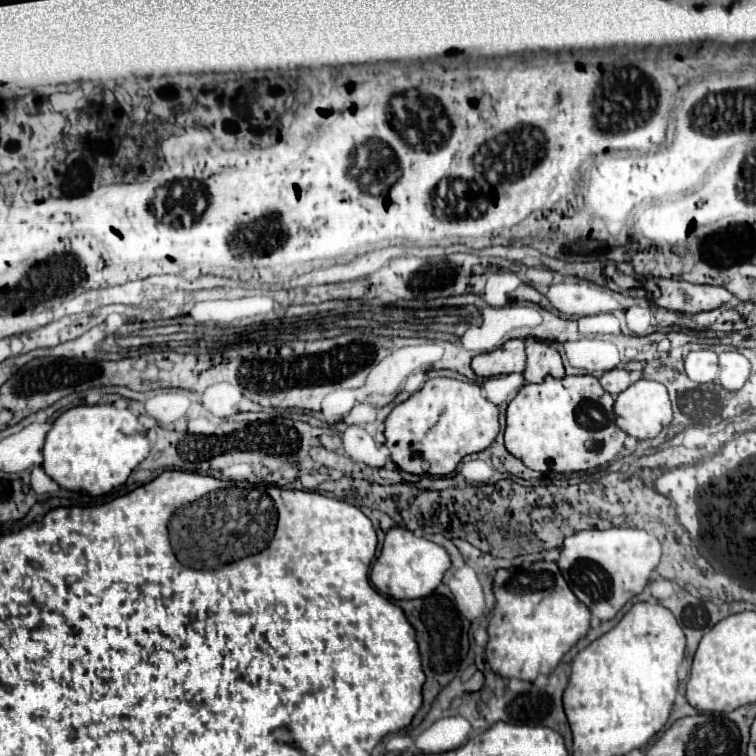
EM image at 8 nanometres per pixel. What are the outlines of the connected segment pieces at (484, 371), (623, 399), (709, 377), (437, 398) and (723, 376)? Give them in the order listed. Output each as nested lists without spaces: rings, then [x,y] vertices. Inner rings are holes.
[[[507,340],[501,348],[479,354],[471,362],[471,370],[481,378],[523,372],[523,366],[525,366],[523,340]]]
[[[641,378],[635,384],[631,384],[629,388],[625,388],[615,398],[613,412],[617,416],[617,426],[637,440],[647,440],[647,438],[659,436],[663,426],[667,426],[671,422],[671,416],[673,416],[667,388],[663,384],[659,384],[655,380],[647,380],[647,378]]]
[[[713,350],[689,352],[685,358],[685,372],[695,382],[713,382],[717,378],[717,354]]]
[[[431,378],[425,386],[397,404],[385,420],[385,446],[395,466],[407,474],[449,476],[467,454],[481,452],[499,434],[499,408],[481,396],[475,382]]]
[[[729,350],[719,354],[719,384],[725,390],[739,390],[745,384],[749,372],[751,364],[741,352]]]

